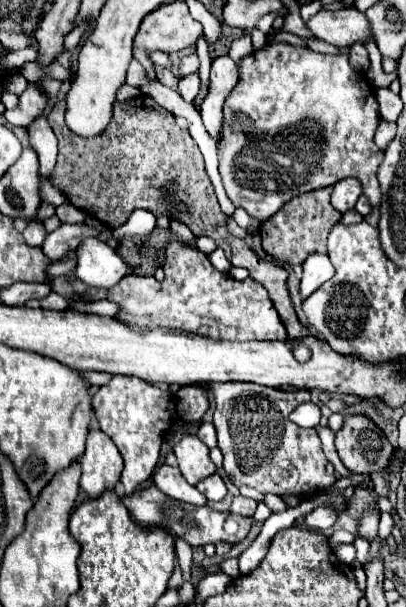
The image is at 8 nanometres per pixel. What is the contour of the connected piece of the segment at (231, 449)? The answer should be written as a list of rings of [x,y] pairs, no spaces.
[[[216,381],[208,383],[208,389],[216,399],[214,425],[220,435],[224,471],[236,487],[248,485],[260,493],[296,495],[300,499],[308,499],[334,485],[336,477],[326,471],[328,459],[322,451],[316,429],[298,427],[288,419],[300,403],[310,401],[310,391],[282,391],[246,381]]]

